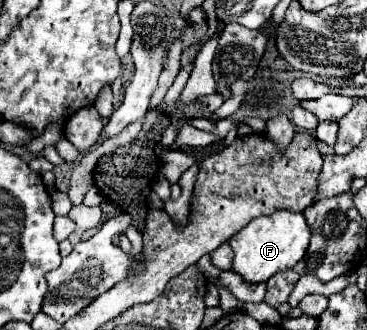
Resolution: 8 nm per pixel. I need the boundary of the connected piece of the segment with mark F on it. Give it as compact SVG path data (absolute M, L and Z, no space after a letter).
M277 210L271 216L253 218L245 228L241 228L231 240L233 256L233 272L237 272L245 282L267 282L275 272L283 272L285 268L293 268L305 254L309 246L311 232L307 228L307 220L303 212L285 212Z

